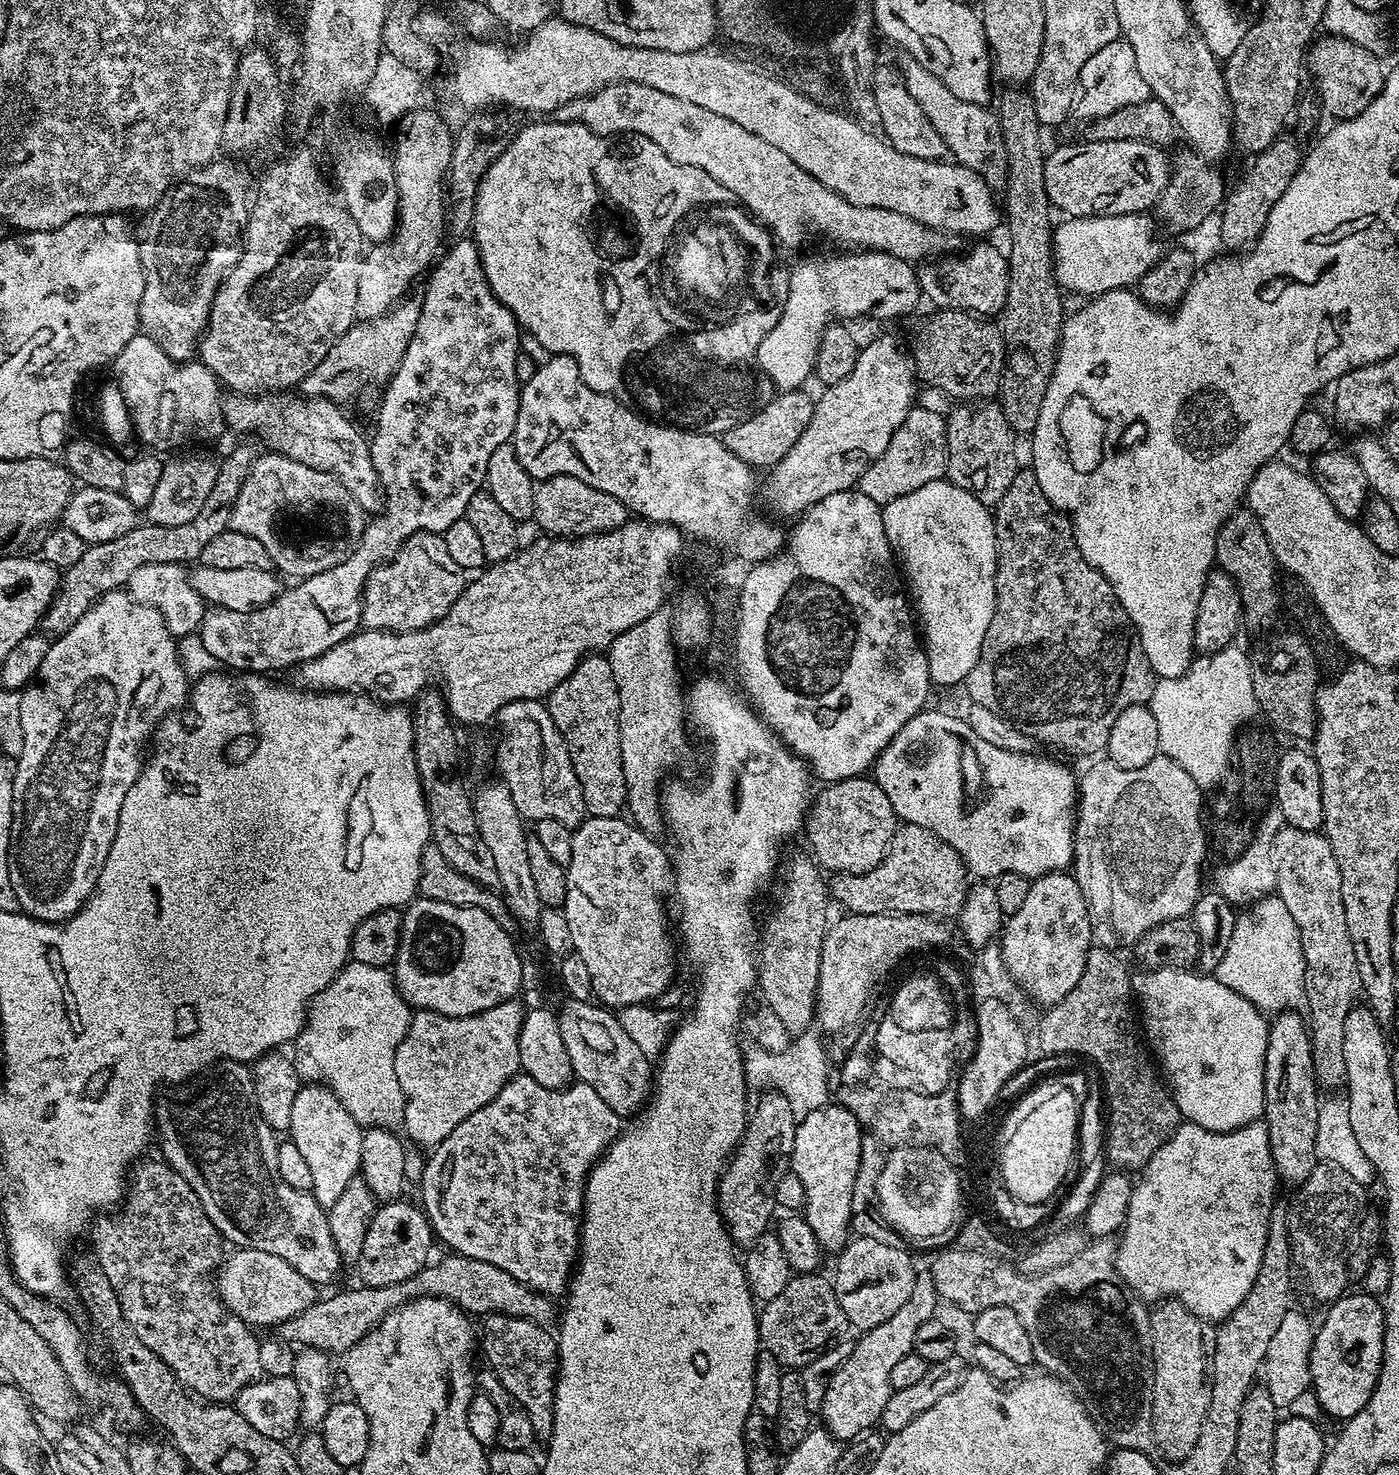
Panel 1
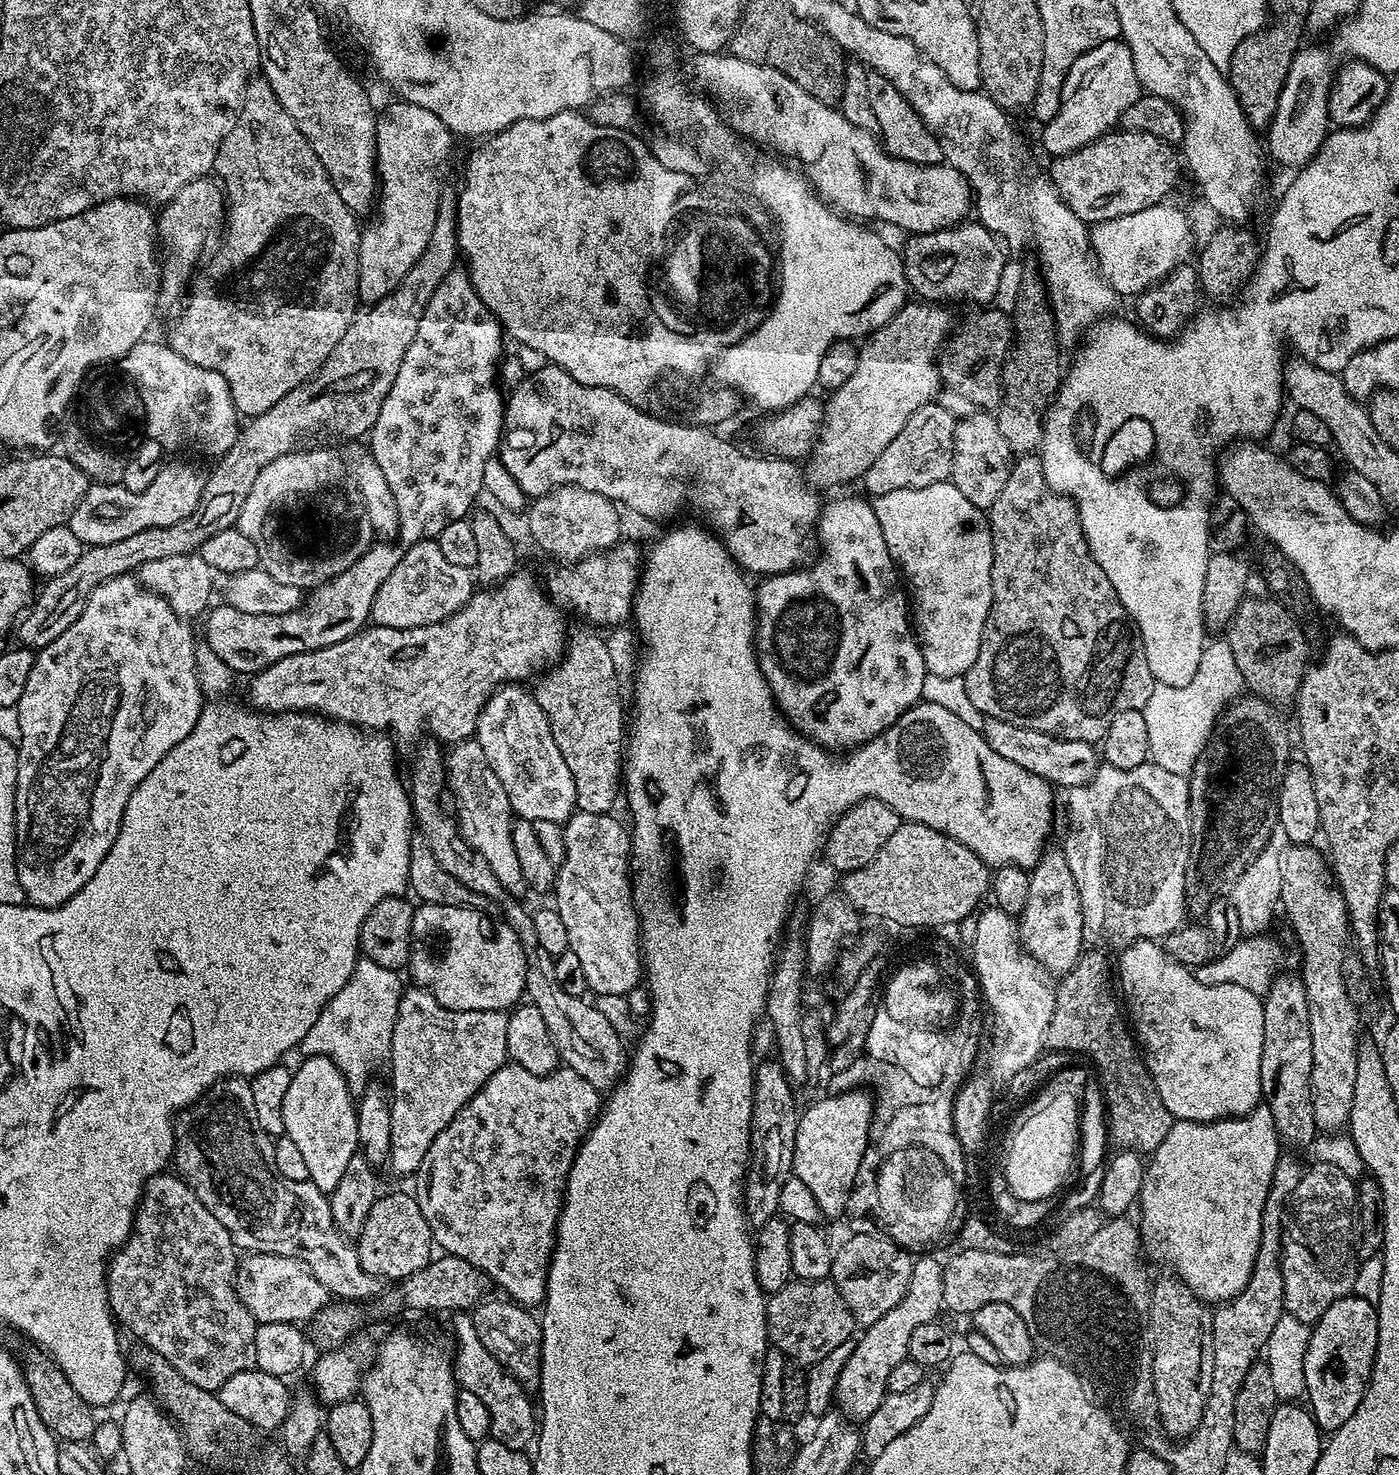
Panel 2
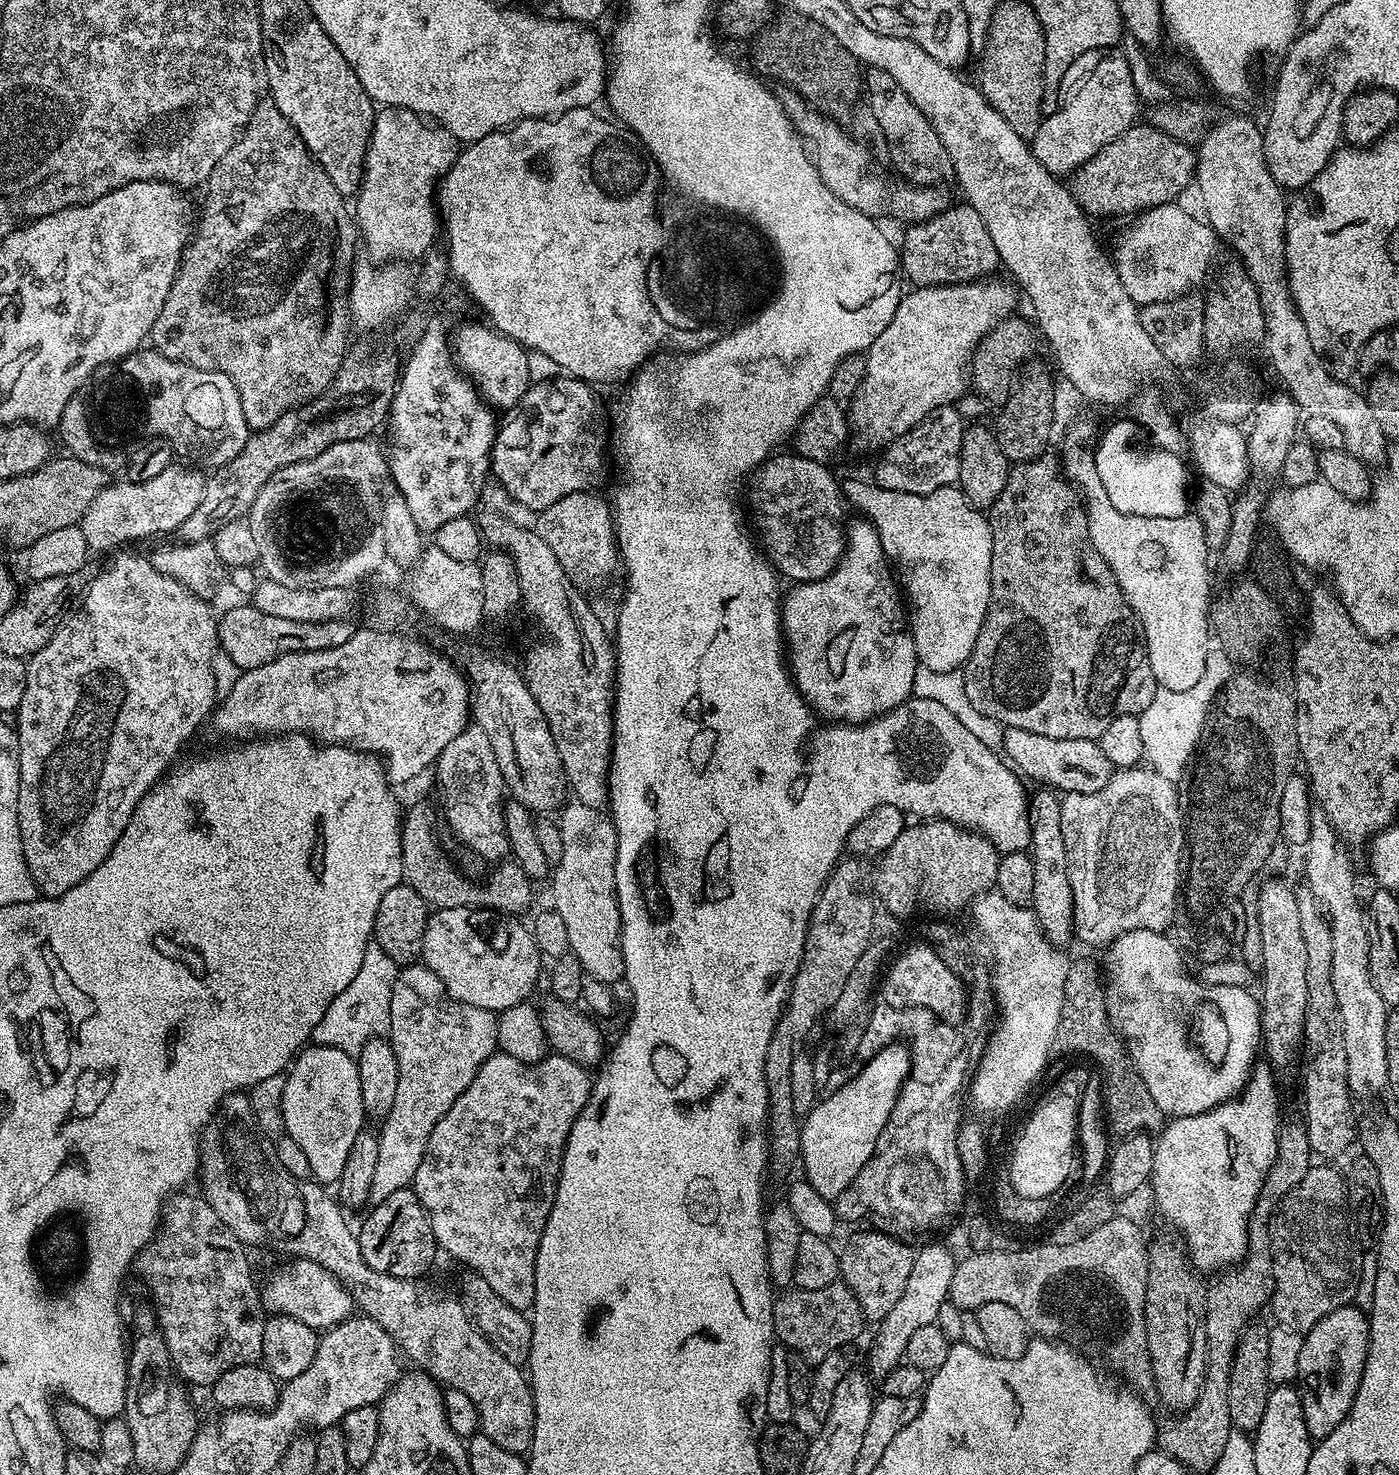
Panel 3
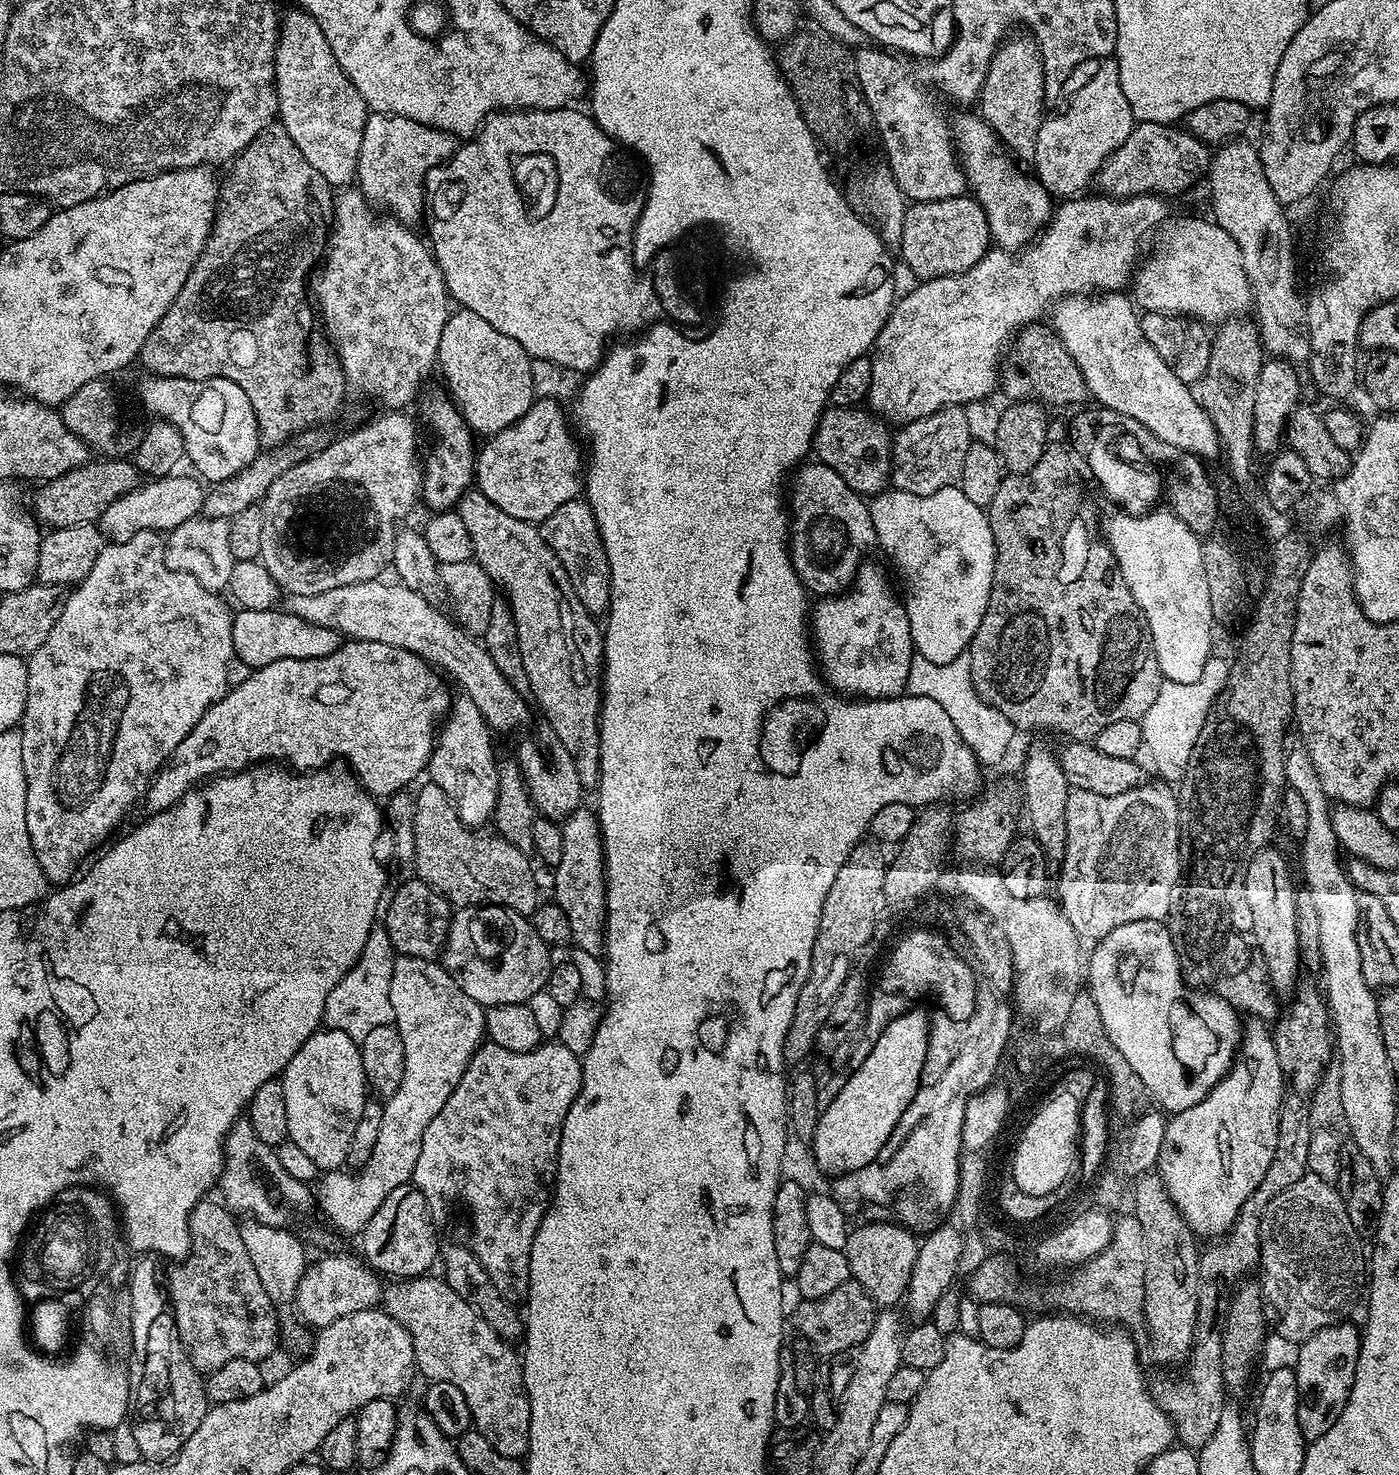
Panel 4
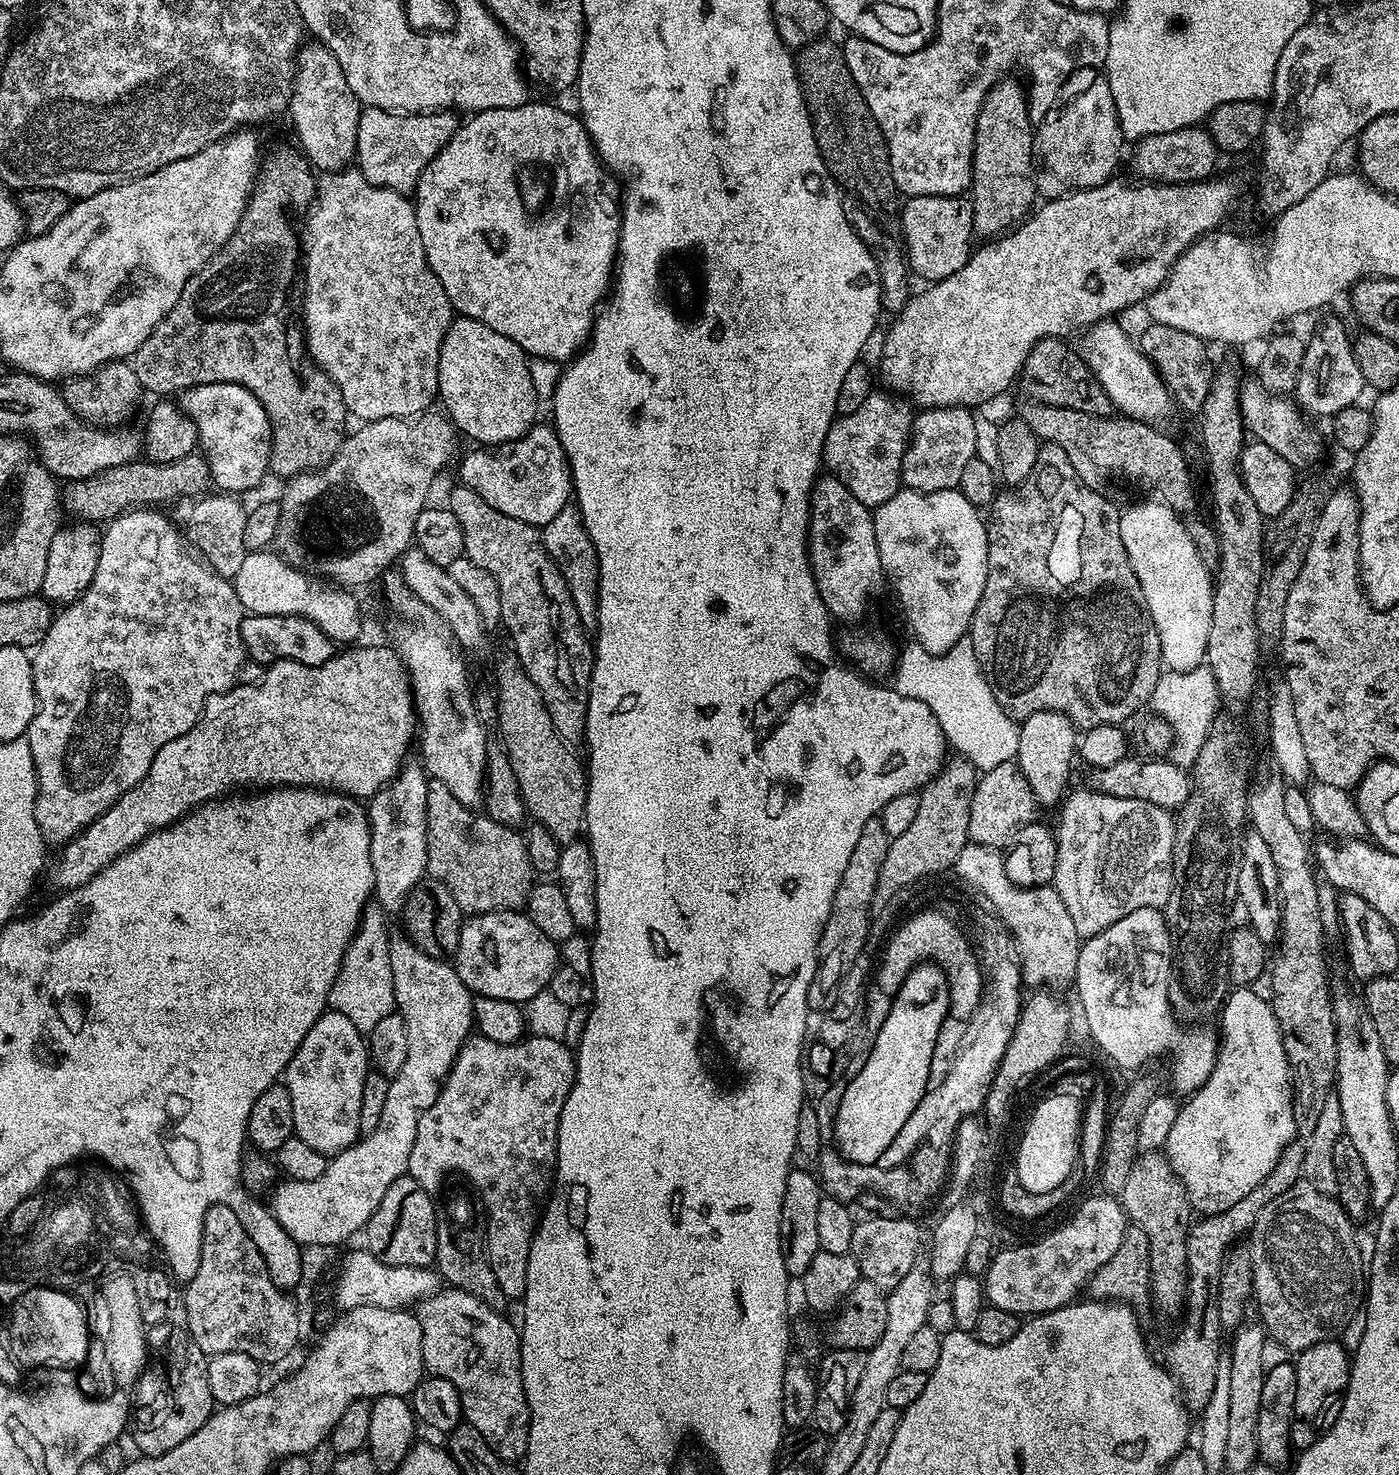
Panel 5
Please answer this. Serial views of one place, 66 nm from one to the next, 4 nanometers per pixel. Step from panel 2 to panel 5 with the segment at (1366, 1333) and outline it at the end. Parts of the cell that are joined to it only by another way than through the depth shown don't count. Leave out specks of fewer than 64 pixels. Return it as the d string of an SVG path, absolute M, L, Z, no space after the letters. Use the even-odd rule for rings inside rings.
M1336 1338L1323 1340L1314 1346L1310 1346L1306 1351L1299 1353L1295 1357L1294 1363L1296 1365L1298 1386L1296 1387L1294 1414L1292 1415L1292 1425L1290 1426L1293 1449L1303 1450L1316 1441L1318 1429L1321 1427L1320 1419L1323 1418L1324 1411L1331 1406L1332 1399L1334 1399L1334 1404L1337 1397L1348 1387L1350 1352L1349 1349L1344 1349L1339 1344L1340 1342Z

